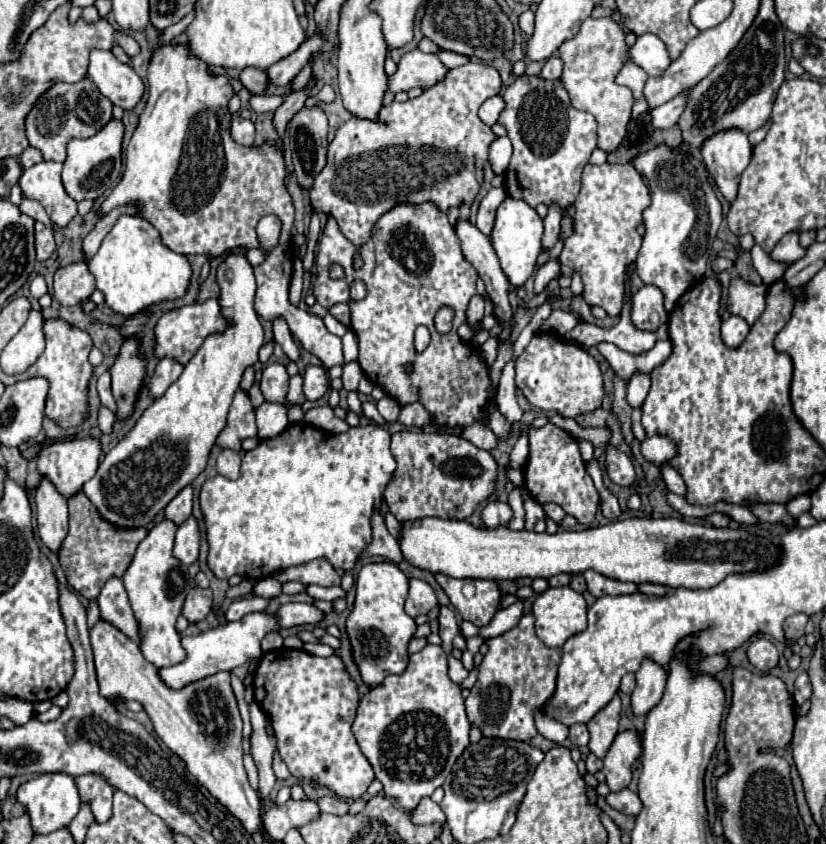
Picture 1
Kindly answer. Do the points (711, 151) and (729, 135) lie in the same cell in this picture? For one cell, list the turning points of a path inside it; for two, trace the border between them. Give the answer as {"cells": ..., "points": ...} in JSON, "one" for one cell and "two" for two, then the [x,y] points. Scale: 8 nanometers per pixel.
{"cells":"one","points":[[721,146]]}

